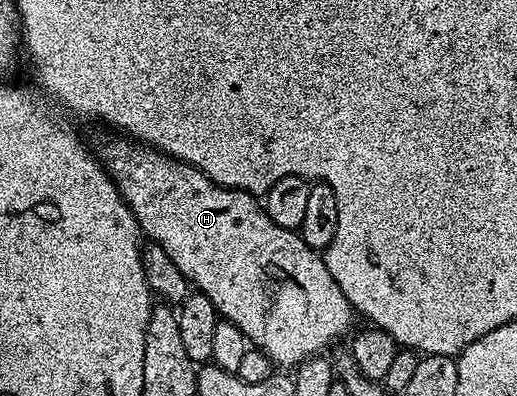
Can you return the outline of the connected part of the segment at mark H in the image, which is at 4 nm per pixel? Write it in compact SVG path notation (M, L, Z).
M116 137L120 138L105 144L102 165L107 170L108 175L112 177L112 181L116 183L116 187L120 189L120 194L124 197L124 203L132 209L132 214L136 217L136 223L140 225L143 237L148 242L159 244L165 250L166 256L170 256L170 260L174 260L178 272L182 272L182 276L186 276L188 283L195 287L199 293L208 297L210 304L214 304L217 315L223 321L237 326L248 337L249 343L255 349L261 350L272 363L280 368L288 368L284 366L295 368L310 358L323 355L325 353L324 349L335 338L340 338L348 329L350 329L349 331L353 329L352 318L354 319L354 311L351 304L346 300L346 296L342 296L342 288L338 288L334 276L330 276L327 261L317 251L311 250L300 238L297 231L278 228L278 224L274 224L274 220L270 220L267 210L258 201L257 195L247 194L245 190L232 190L229 186L217 186L215 182L210 181L201 170L194 168L189 162L180 162L178 159L162 153L161 150L153 150L150 146L137 144L127 137Z

